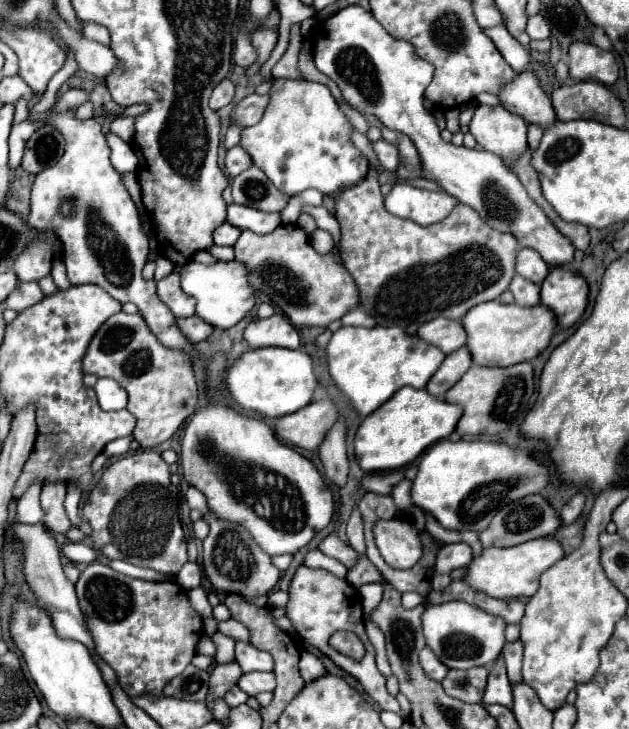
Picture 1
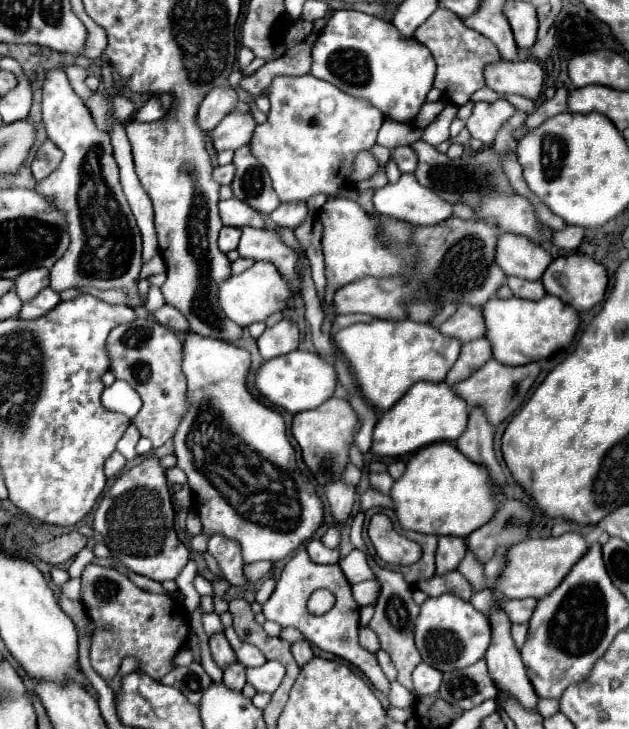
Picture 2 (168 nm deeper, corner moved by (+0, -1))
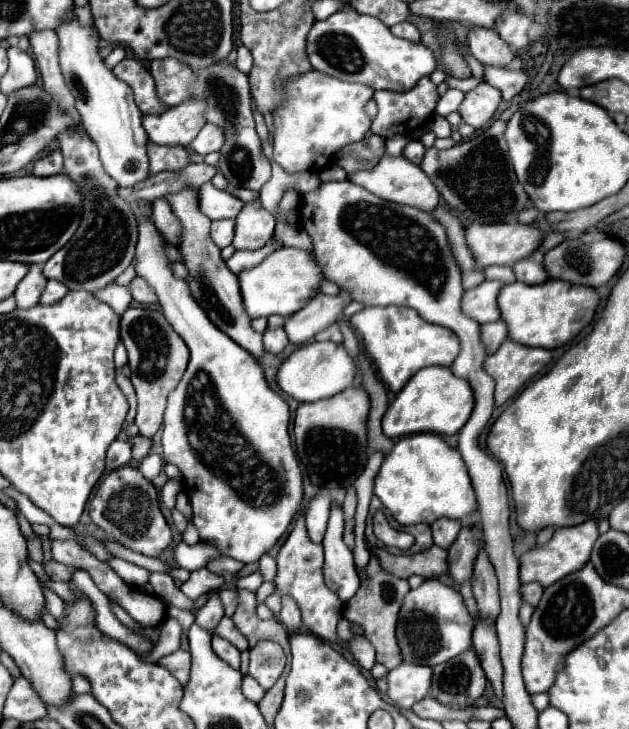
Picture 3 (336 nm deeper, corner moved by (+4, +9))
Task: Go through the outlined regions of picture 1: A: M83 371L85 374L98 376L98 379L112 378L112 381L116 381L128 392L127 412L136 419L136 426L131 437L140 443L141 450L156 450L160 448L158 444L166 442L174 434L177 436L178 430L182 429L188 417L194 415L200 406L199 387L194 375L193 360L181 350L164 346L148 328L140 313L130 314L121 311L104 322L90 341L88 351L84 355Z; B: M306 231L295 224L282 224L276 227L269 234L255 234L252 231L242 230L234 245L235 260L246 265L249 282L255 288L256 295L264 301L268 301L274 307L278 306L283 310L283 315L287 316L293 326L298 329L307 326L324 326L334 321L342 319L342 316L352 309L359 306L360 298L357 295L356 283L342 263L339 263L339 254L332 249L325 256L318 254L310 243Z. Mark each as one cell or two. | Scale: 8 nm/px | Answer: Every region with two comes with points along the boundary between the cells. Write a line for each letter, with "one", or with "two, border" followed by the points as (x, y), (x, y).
A: one
B: one

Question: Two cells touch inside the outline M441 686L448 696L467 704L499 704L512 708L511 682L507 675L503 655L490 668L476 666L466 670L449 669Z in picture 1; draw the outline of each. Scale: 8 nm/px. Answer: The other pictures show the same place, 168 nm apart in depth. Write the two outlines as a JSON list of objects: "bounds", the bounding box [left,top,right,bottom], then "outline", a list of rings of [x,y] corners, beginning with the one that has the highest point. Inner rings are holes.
[{"bounds":[482,655,512,709],"outline":[[[500,655],[489,668],[487,686],[482,703],[483,705],[499,704],[506,706],[508,709],[512,708],[511,682],[509,682],[503,655]]]},{"bounds":[441,666,489,704],"outline":[[[476,666],[466,670],[449,669],[446,677],[441,680],[441,686],[448,696],[457,698],[467,704],[482,703],[489,668]]]}]

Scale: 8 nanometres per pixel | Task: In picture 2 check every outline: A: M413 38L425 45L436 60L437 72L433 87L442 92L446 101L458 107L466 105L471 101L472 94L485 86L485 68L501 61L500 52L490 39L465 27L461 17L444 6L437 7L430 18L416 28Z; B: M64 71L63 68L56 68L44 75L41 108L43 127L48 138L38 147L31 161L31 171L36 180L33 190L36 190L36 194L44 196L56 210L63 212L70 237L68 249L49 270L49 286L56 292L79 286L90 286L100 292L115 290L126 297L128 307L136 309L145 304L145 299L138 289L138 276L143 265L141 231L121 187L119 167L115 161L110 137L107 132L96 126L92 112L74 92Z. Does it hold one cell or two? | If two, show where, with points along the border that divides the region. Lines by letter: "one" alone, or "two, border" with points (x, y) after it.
A: one
B: two, border (47, 139), (49, 138), (62, 151), (62, 158), (53, 170), (36, 182)

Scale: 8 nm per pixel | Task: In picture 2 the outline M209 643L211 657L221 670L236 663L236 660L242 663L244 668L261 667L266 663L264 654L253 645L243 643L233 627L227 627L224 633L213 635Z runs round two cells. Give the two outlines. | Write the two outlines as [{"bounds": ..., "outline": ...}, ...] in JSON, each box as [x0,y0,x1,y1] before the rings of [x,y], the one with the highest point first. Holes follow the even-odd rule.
[{"bounds":[224,627,266,668],"outline":[[[227,627],[224,630],[226,640],[230,643],[230,647],[236,652],[237,660],[244,665],[244,668],[261,667],[266,663],[266,657],[256,647],[249,643],[243,643],[238,638],[233,627]]]},{"bounds":[209,633,236,670],"outline":[[[224,633],[213,635],[213,637],[210,638],[209,643],[210,653],[212,654],[211,657],[221,670],[236,663],[236,652],[230,647],[230,643],[226,640]]]}]

